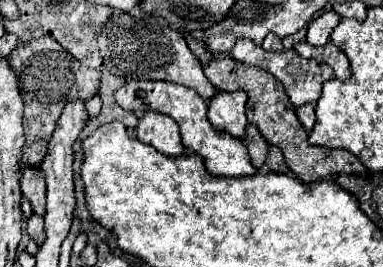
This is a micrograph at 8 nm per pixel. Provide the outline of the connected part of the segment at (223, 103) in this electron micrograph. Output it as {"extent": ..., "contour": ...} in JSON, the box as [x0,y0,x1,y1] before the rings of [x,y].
{"extent":[208,91,248,139],"contour":[[[218,91],[208,105],[208,121],[216,129],[228,131],[232,137],[242,139],[248,125],[246,99],[248,95],[244,91],[234,91],[234,93]]]}

